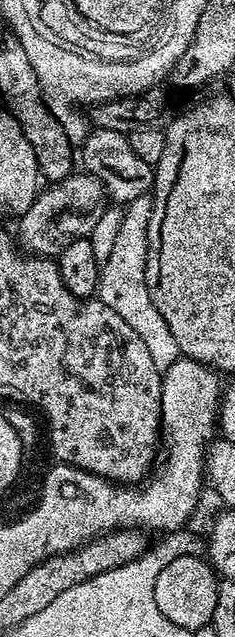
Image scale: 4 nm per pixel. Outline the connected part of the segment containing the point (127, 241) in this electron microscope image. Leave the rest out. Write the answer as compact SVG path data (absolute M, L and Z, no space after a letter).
M149 193L139 196L138 199L133 199L124 208L125 215L114 239L112 238L110 242L111 255L105 262L102 262L97 297L105 306L122 316L134 328L135 333L146 344L156 369L164 373L169 369L171 363L180 358L180 353L178 344L175 343L175 337L171 334L171 329L164 322L163 315L160 315L159 311L155 309L150 292L147 291L146 261L147 247L149 246L147 233L152 210L153 196Z

